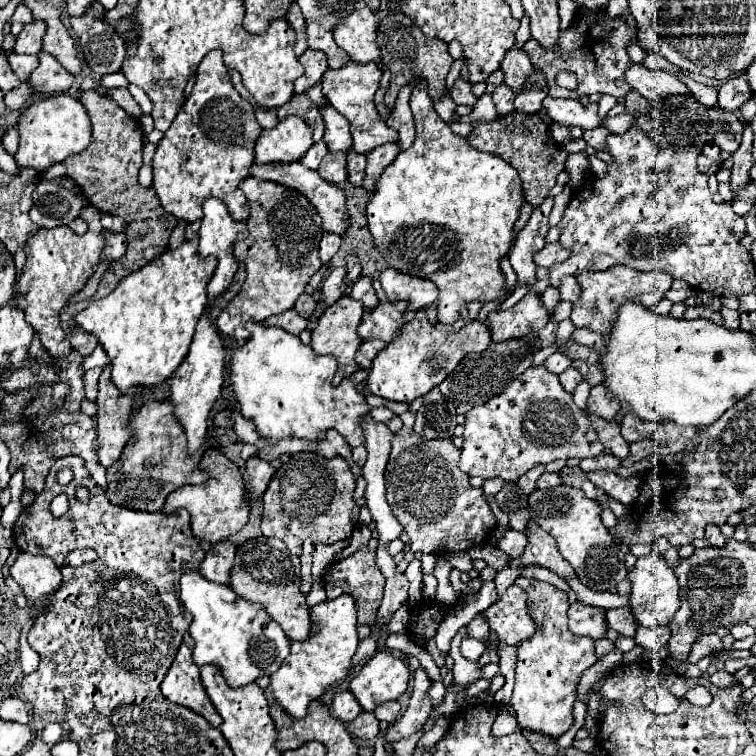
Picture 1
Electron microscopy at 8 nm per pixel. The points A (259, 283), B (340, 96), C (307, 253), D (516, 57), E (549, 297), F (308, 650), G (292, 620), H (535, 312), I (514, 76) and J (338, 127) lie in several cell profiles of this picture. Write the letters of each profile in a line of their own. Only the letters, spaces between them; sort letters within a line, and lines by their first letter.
A C
B
D I
E
F
G
H
J

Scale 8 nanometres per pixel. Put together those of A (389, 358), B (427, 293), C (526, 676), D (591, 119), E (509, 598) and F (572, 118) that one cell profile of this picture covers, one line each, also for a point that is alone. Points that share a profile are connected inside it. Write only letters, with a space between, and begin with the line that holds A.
A
B
C
D F
E

